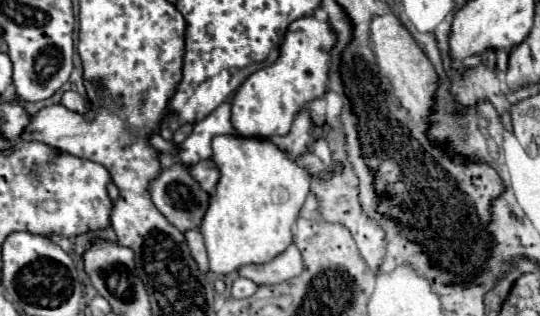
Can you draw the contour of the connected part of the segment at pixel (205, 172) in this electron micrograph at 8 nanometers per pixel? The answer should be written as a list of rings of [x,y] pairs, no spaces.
[[[211,159],[207,161],[201,161],[197,165],[191,165],[189,167],[191,175],[201,183],[201,187],[207,191],[207,193],[215,193],[215,183],[219,181],[219,169],[215,167],[215,163]]]

